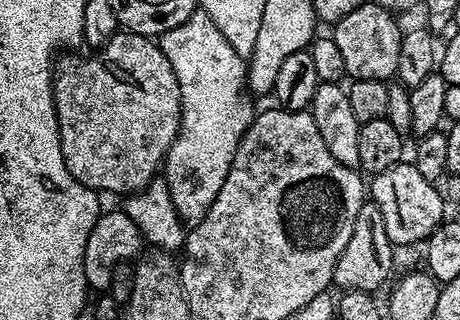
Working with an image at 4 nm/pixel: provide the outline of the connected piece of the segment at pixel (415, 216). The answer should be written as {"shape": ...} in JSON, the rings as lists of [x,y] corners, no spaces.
{"shape":[[[401,162],[371,177],[370,200],[382,210],[382,222],[393,246],[427,241],[428,235],[444,220],[442,198],[437,185],[418,174],[415,163]]]}

